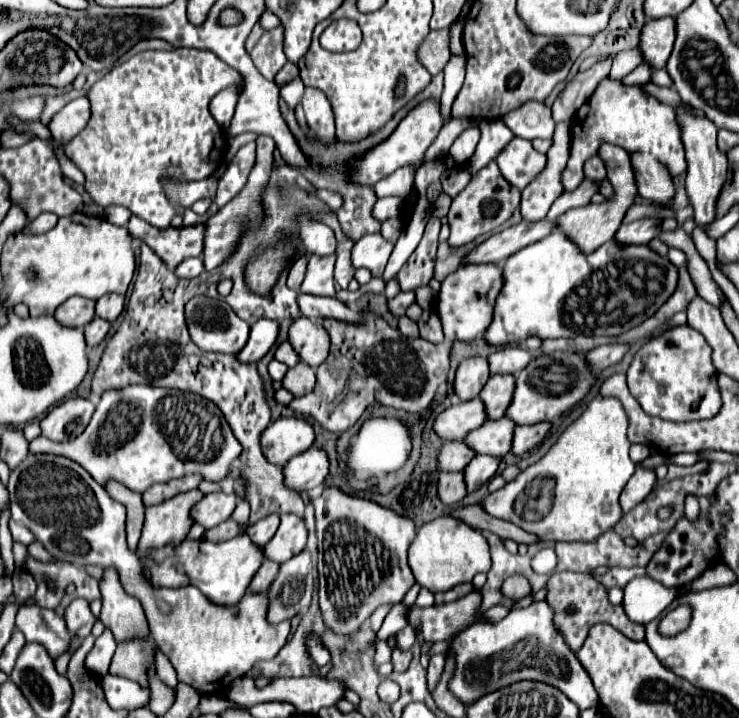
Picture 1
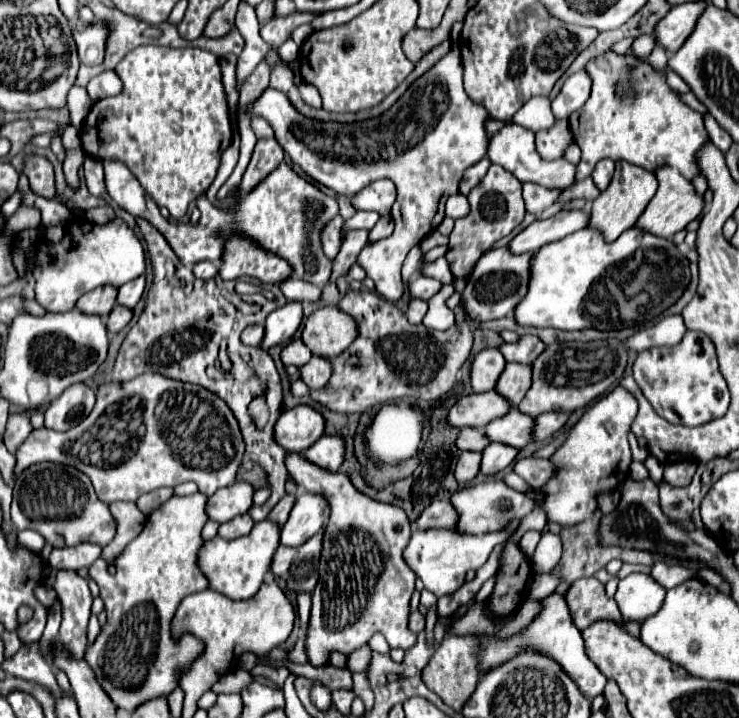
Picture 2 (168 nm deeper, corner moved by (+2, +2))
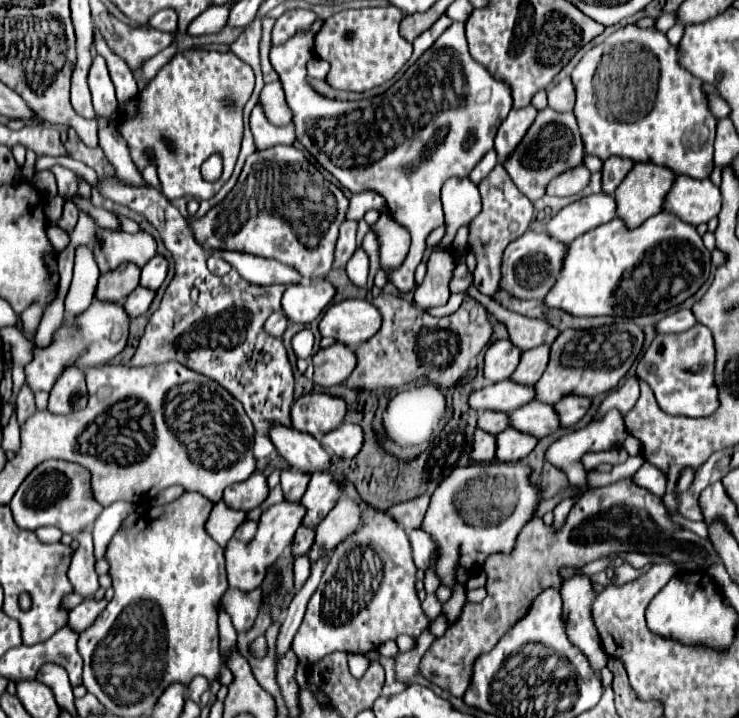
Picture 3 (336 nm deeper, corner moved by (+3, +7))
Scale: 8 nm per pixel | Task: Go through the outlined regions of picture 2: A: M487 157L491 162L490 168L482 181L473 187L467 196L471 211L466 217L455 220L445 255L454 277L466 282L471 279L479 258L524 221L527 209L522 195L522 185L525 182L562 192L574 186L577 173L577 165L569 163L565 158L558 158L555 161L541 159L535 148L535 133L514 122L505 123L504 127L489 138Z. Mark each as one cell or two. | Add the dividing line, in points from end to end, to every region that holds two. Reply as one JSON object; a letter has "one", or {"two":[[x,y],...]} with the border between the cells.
{"A":{"two":[[491,164],[501,165],[523,183]]}}

